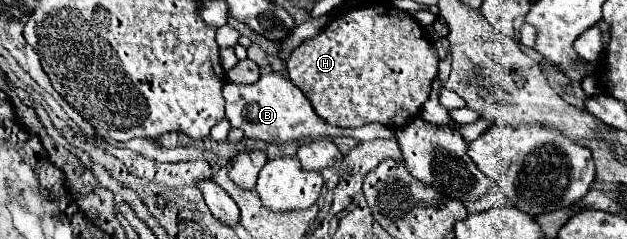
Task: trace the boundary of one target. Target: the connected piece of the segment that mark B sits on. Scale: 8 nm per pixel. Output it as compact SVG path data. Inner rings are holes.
M269 73L269 75L261 75L257 83L253 85L237 85L237 83L225 83L223 85L223 99L227 105L227 119L231 121L233 127L241 127L245 131L247 137L251 139L261 139L261 141L273 141L273 143L287 143L287 141L295 141L295 139L303 139L303 137L355 137L359 141L371 141L377 137L393 137L395 131L385 127L385 125L377 125L377 123L369 123L361 129L337 129L325 121L321 121L315 113L313 107L309 105L307 97L283 75L279 73Z

